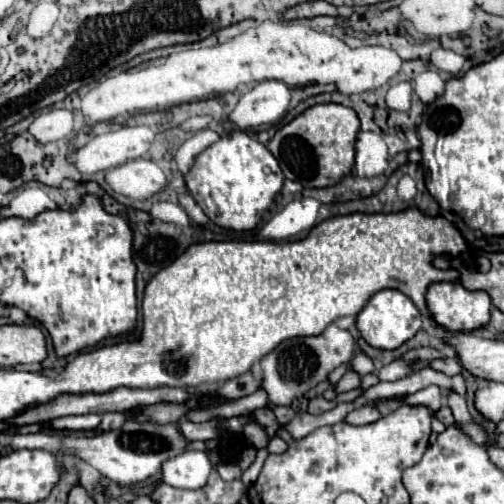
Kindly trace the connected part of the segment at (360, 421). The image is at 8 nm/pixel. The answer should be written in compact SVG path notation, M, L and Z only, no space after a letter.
M363 405L363 407L353 409L351 413L347 413L345 423L349 423L349 425L367 425L367 423L377 421L379 417L381 417L381 415L379 415L379 411L377 411L375 407L371 407L371 405Z

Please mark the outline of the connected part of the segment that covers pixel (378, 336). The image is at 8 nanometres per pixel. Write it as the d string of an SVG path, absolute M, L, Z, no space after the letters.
M381 289L377 291L367 305L357 315L357 331L359 335L377 349L397 349L405 341L409 341L421 329L421 313L413 305L409 297L405 297L397 289Z

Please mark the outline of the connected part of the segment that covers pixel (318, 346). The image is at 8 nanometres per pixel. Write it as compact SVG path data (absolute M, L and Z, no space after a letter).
M329 325L317 337L295 337L283 341L277 349L261 359L263 369L263 389L269 395L269 403L273 405L291 405L297 397L315 389L319 383L327 381L329 375L343 363L349 363L353 357L355 339L349 331L339 329L337 325Z

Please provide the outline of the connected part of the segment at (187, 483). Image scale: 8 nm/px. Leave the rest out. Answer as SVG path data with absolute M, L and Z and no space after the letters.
M189 451L185 457L175 457L163 469L163 481L179 489L201 489L205 487L213 463L203 451Z

